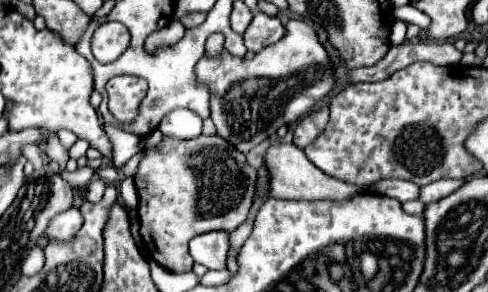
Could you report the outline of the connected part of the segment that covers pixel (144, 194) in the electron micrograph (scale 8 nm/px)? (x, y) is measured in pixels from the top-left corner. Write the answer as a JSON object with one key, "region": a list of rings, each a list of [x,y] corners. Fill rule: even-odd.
{"region":[[[197,136],[193,140],[173,140],[163,138],[163,146],[153,150],[145,150],[145,156],[135,174],[135,186],[139,194],[139,232],[145,242],[145,248],[153,260],[157,260],[163,268],[171,272],[189,272],[193,268],[193,260],[189,256],[187,244],[191,238],[211,232],[211,230],[235,230],[241,222],[245,222],[249,208],[255,196],[257,170],[247,164],[243,152],[227,144],[221,136]]]}

